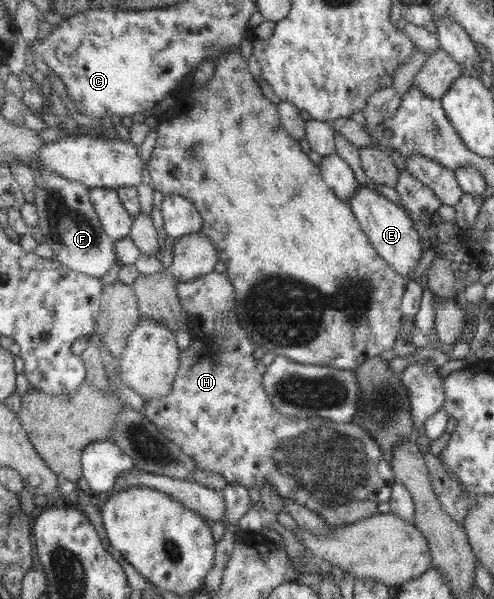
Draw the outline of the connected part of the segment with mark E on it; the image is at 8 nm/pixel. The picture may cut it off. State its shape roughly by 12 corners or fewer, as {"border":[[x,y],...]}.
{"border":[[389,193],[347,200],[366,239],[404,278],[423,239]]}

